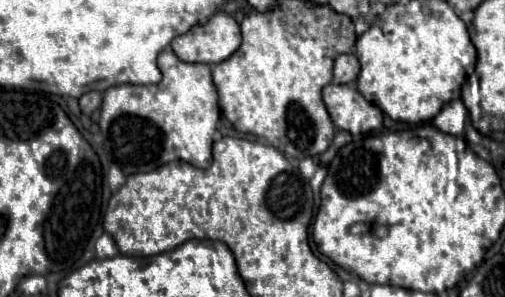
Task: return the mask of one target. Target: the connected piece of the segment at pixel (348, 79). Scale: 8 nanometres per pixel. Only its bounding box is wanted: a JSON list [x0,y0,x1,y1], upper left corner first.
[334,53,360,83]

